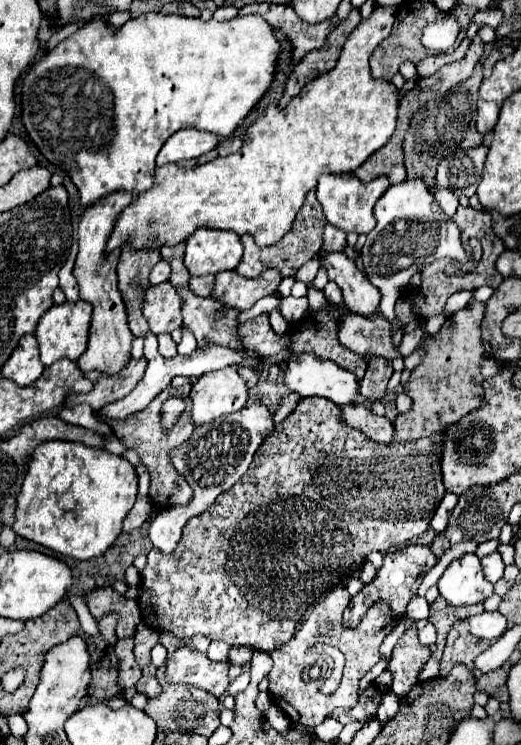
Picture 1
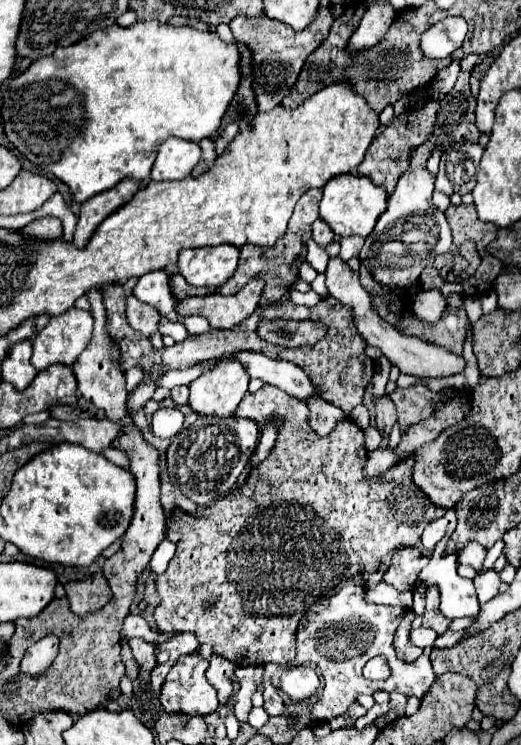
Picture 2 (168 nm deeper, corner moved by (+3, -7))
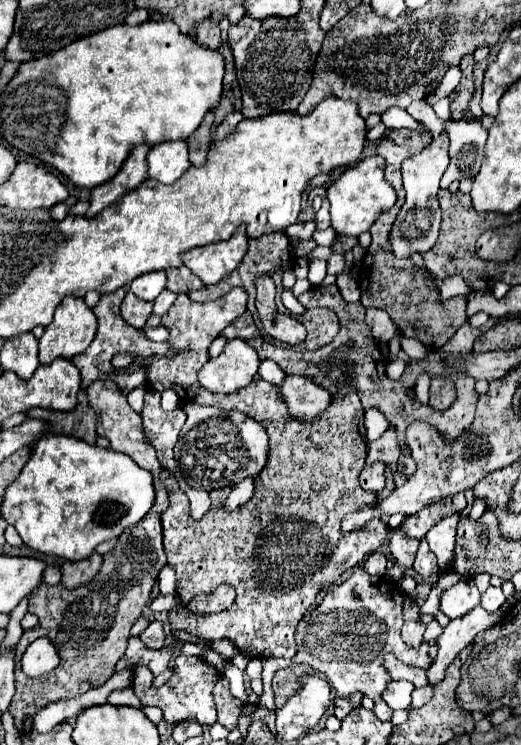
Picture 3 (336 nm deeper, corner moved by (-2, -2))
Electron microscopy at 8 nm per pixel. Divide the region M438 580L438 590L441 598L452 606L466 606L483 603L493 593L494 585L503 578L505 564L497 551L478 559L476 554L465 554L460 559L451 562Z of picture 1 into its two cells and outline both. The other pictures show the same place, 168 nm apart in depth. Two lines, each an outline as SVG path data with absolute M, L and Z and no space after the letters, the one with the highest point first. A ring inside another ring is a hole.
M497 551L488 554L481 559L482 573L484 578L488 579L492 585L495 585L498 580L503 578L505 564L502 557Z
M465 554L451 562L438 580L441 598L452 606L483 603L493 593L494 585L484 578L481 559L476 554Z

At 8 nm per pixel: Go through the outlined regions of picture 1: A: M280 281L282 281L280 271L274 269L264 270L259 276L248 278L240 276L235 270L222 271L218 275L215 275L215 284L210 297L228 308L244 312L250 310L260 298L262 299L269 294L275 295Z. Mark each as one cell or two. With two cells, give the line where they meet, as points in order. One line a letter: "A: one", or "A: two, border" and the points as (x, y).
A: one

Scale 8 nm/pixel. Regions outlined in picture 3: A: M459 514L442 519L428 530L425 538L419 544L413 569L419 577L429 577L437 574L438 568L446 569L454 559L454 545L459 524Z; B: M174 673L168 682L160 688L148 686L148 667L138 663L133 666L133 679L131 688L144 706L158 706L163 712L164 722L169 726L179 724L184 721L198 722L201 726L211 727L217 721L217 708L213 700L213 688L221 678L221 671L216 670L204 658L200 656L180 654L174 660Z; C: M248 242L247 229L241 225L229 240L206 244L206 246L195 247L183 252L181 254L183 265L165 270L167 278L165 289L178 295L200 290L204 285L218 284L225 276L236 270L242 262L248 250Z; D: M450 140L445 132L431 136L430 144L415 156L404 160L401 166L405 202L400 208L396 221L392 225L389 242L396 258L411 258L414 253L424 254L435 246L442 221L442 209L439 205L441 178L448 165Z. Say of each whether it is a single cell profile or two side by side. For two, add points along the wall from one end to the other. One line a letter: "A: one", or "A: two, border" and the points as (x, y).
A: two, border (425, 538), (426, 544), (435, 556), (439, 566)
B: one
C: two, border (183, 265), (194, 274), (205, 284)
D: one

